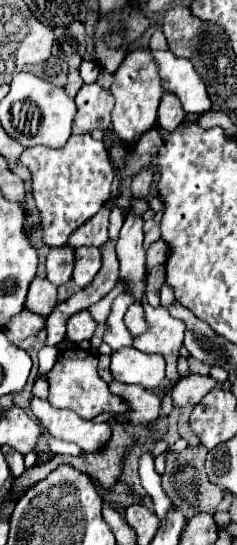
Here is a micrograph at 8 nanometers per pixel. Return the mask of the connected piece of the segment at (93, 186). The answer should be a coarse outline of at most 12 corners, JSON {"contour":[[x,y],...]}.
{"contour":[[104,143],[28,147],[44,241],[64,245],[108,199]]}

